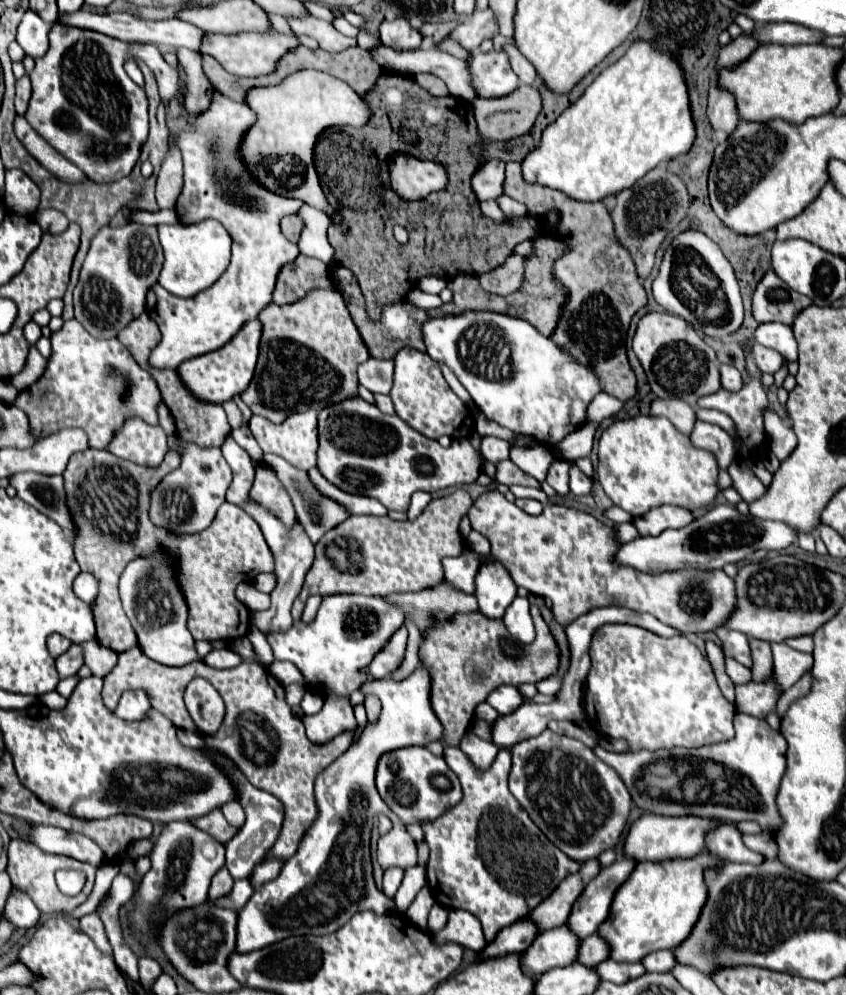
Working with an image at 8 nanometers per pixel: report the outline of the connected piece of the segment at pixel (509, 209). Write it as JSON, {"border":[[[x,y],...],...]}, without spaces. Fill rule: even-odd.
{"border":[[[506,194],[498,198],[498,204],[504,208],[504,214],[510,218],[510,216],[522,216],[522,214],[528,214],[528,208],[522,204],[522,202],[516,202],[514,198],[508,198]]]}

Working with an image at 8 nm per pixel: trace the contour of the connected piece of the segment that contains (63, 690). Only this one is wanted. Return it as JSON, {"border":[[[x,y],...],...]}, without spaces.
{"border":[[[70,676],[70,678],[66,678],[66,680],[60,680],[60,684],[58,684],[58,692],[64,696],[64,698],[68,698],[70,694],[72,694],[72,690],[76,688],[76,684],[80,682],[80,676]]]}

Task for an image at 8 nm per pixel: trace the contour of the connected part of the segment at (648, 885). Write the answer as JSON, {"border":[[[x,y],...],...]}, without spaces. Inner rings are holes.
{"border":[[[708,850],[700,852],[696,858],[674,858],[672,862],[640,862],[632,876],[618,888],[610,916],[600,926],[598,934],[602,934],[610,944],[610,958],[616,962],[640,962],[646,954],[656,950],[674,950],[688,938],[696,918],[700,918],[700,910],[704,908],[708,886],[704,886],[704,870],[722,866],[724,860],[716,858],[716,854],[708,854]]]}

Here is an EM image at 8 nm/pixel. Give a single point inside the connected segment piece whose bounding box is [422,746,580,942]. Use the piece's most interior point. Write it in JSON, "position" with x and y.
{"position":[484,853]}

